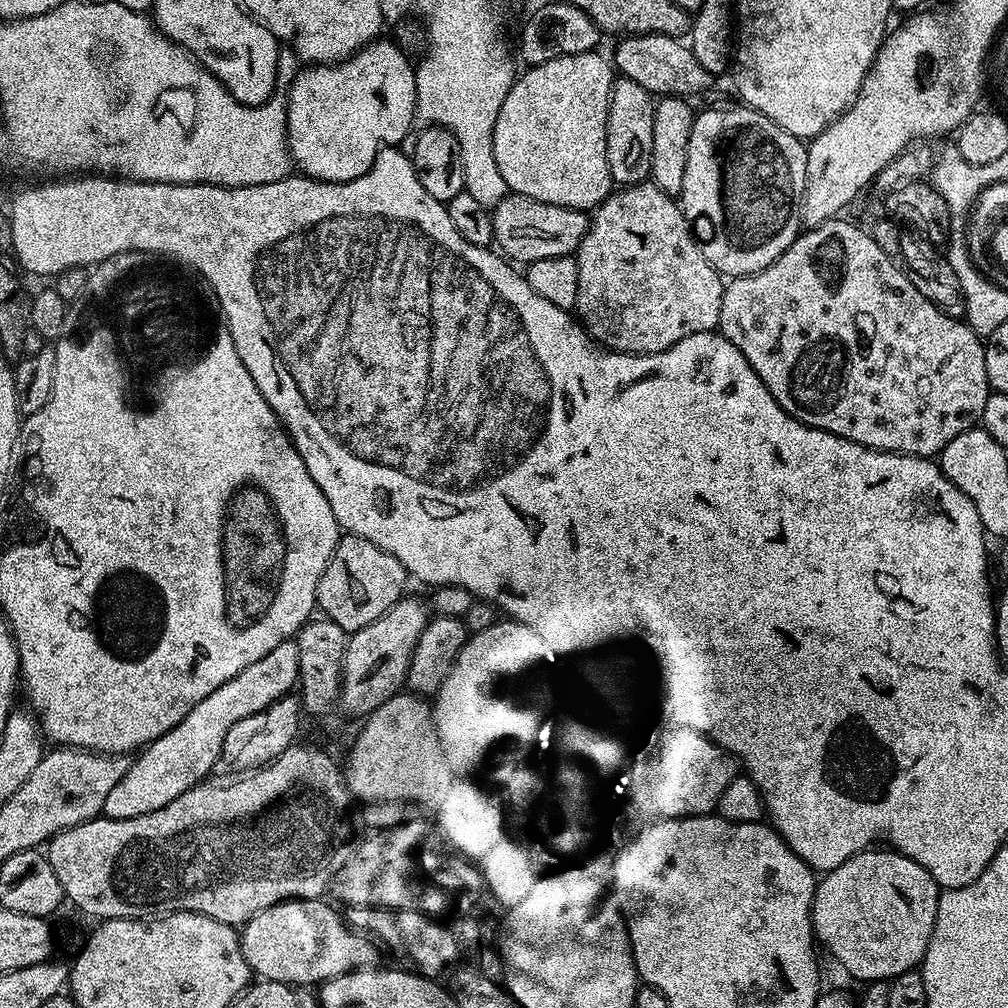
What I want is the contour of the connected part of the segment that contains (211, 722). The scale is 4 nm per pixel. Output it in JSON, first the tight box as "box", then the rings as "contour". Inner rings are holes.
{"box":[103,639,299,820],"contour":[[[295,639],[284,640],[274,646],[266,658],[250,662],[246,670],[218,686],[214,694],[202,698],[202,702],[198,702],[198,706],[194,706],[178,726],[153,740],[135,757],[137,760],[129,763],[126,774],[122,774],[114,790],[106,794],[103,815],[111,820],[138,818],[138,814],[150,814],[150,810],[158,810],[166,806],[166,802],[174,802],[178,794],[186,794],[186,790],[201,783],[207,777],[204,775],[218,764],[228,733],[248,716],[266,711],[275,700],[289,695],[297,687],[299,679]]]}

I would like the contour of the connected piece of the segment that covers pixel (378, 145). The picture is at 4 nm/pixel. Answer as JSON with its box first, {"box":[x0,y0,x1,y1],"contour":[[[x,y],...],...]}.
{"box":[286,38,416,184],"contour":[[[377,38],[370,44],[364,45],[360,51],[355,52],[347,60],[342,60],[334,64],[313,64],[297,71],[292,79],[292,87],[287,89],[286,103],[288,105],[288,151],[292,158],[292,163],[305,176],[311,176],[313,180],[323,180],[330,184],[345,184],[347,180],[358,178],[370,170],[374,158],[383,148],[403,145],[403,140],[407,138],[408,131],[414,128],[416,119],[416,69],[413,61],[408,61],[408,56],[392,40]]]}

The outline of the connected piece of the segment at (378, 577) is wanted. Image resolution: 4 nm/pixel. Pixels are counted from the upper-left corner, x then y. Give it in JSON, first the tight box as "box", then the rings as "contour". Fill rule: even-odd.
{"box":[316,534,410,634],"contour":[[[344,534],[336,543],[326,570],[322,570],[322,578],[318,578],[316,608],[324,611],[321,613],[327,619],[342,626],[346,634],[351,634],[386,614],[386,610],[405,595],[407,584],[410,584],[409,574],[394,554],[374,546],[374,542],[366,538]]]}

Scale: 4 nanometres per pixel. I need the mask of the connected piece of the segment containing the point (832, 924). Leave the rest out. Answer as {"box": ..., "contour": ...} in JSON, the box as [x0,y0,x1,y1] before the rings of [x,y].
{"box":[812,850,941,982],"contour":[[[865,850],[859,852],[857,856],[852,856],[846,862],[842,862],[842,866],[838,866],[834,870],[823,873],[819,877],[816,885],[816,893],[812,899],[812,930],[817,941],[824,943],[824,948],[853,976],[856,980],[864,980],[863,982],[871,982],[873,980],[883,980],[890,982],[898,974],[913,971],[923,961],[928,944],[932,940],[932,934],[936,930],[936,911],[938,910],[938,898],[941,894],[941,887],[936,883],[936,879],[928,873],[925,868],[918,866],[918,862],[914,862],[910,857],[904,856],[895,850],[887,850],[888,852],[876,852],[877,850]]]}

